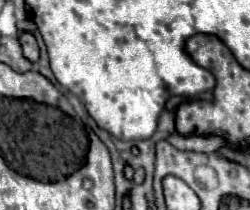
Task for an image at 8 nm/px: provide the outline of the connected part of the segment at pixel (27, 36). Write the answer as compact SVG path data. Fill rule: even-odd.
M24 31L24 33L20 33L18 41L20 41L20 45L22 45L22 53L24 53L24 57L26 57L30 63L36 63L38 57L40 57L40 49L38 49L36 37L34 37L32 33Z

